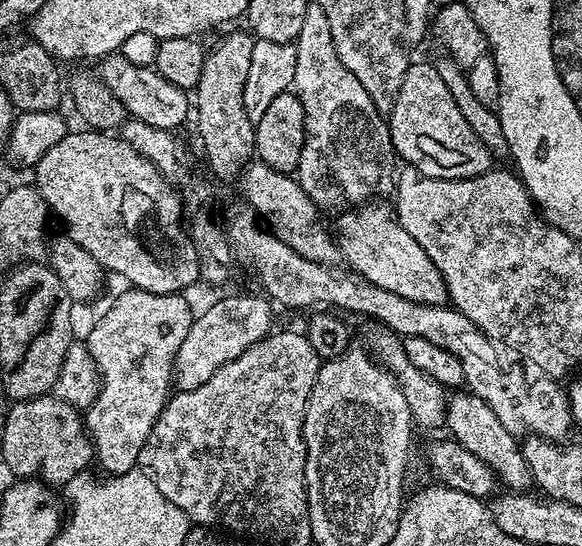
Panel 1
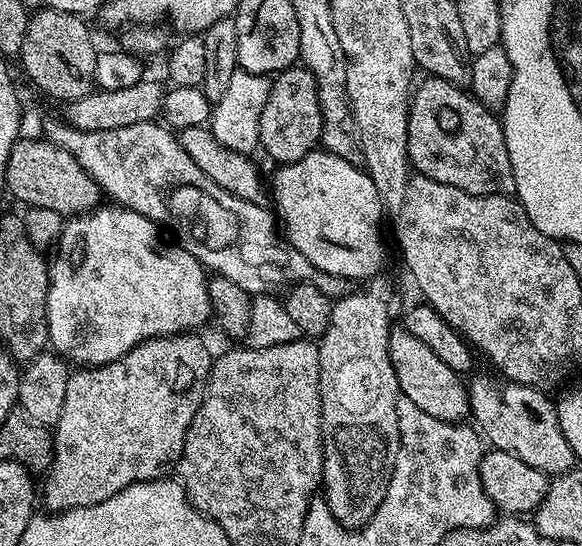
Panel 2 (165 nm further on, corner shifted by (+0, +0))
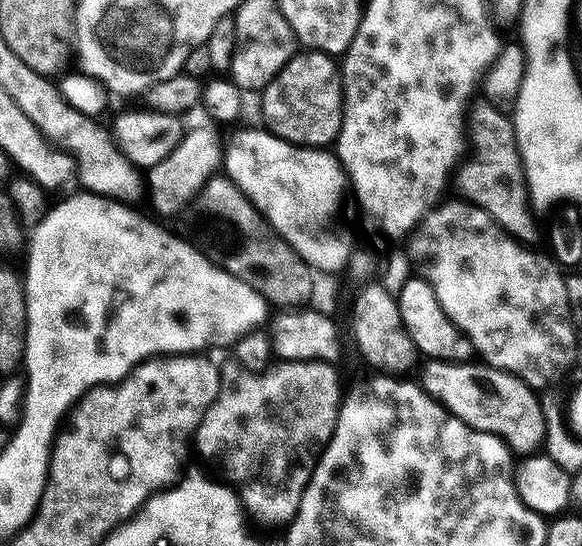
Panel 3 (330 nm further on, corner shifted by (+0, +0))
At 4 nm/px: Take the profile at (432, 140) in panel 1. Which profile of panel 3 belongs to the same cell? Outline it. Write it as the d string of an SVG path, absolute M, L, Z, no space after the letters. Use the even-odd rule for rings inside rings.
M477 99L466 112L466 140L470 145L468 161L466 156L454 172L454 188L456 184L457 190L461 192L457 193L467 203L476 204L486 210L486 214L493 216L515 240L529 246L535 245L536 220L532 217L534 209L528 198L524 163L518 150L516 128L511 119L490 106L488 100Z

